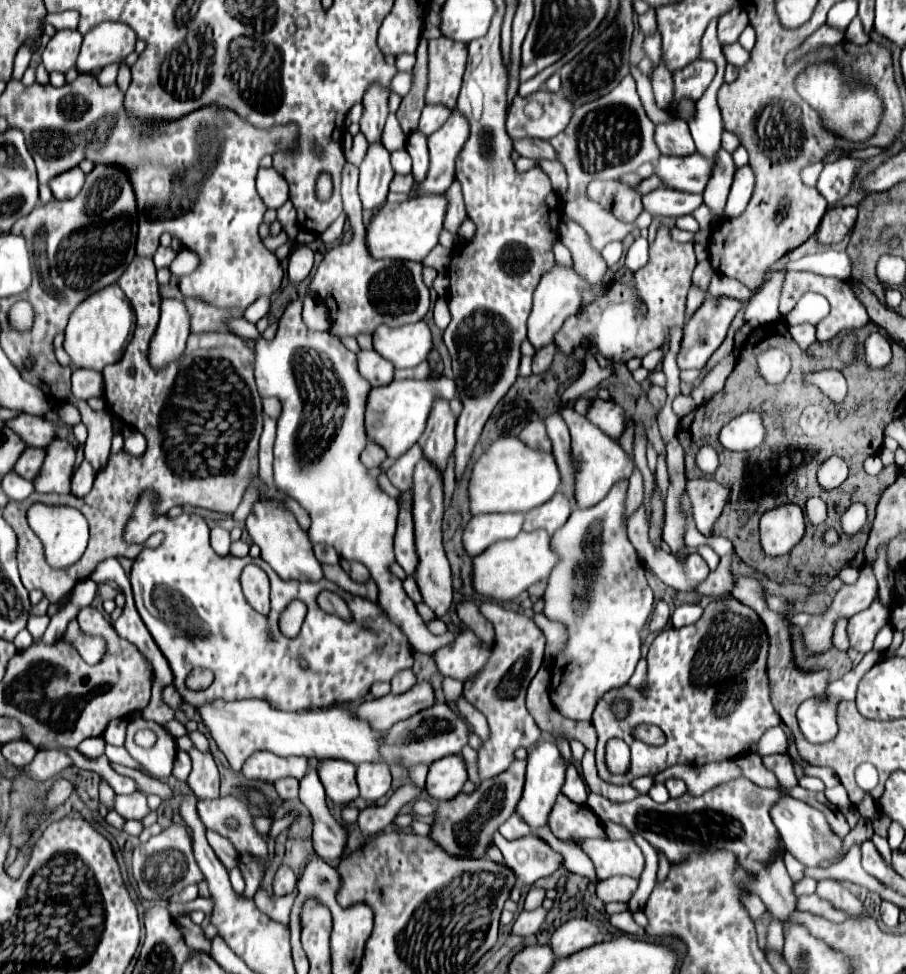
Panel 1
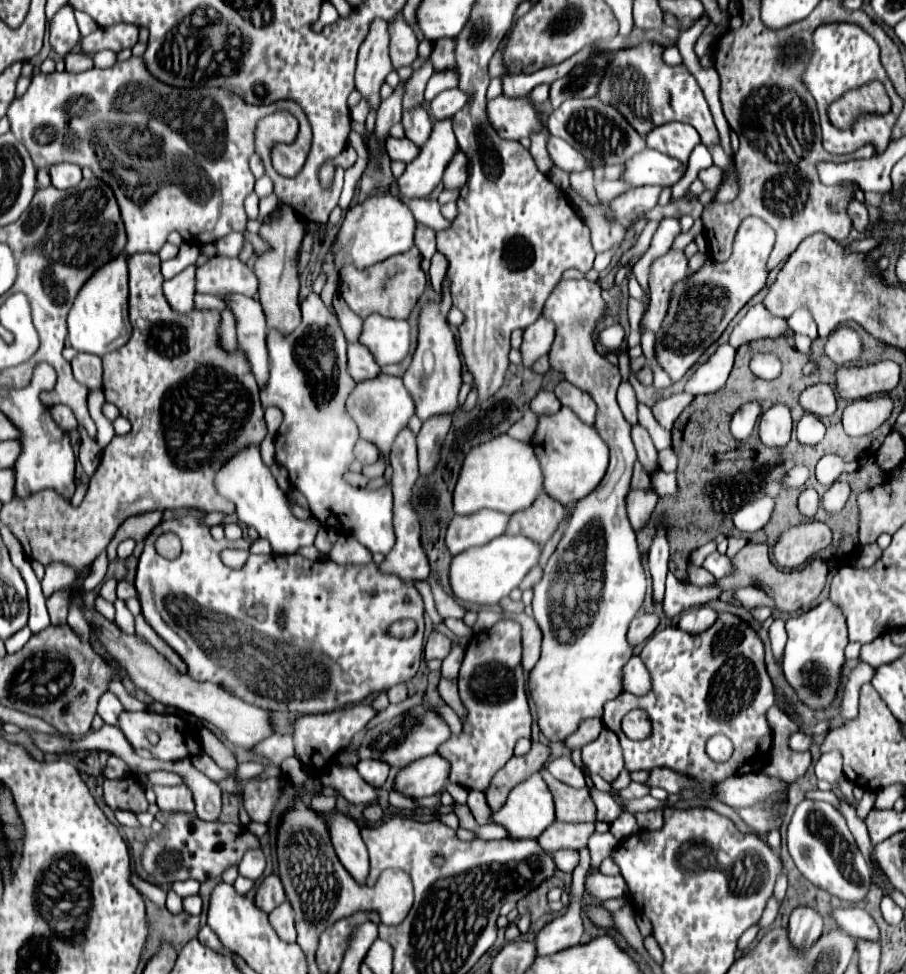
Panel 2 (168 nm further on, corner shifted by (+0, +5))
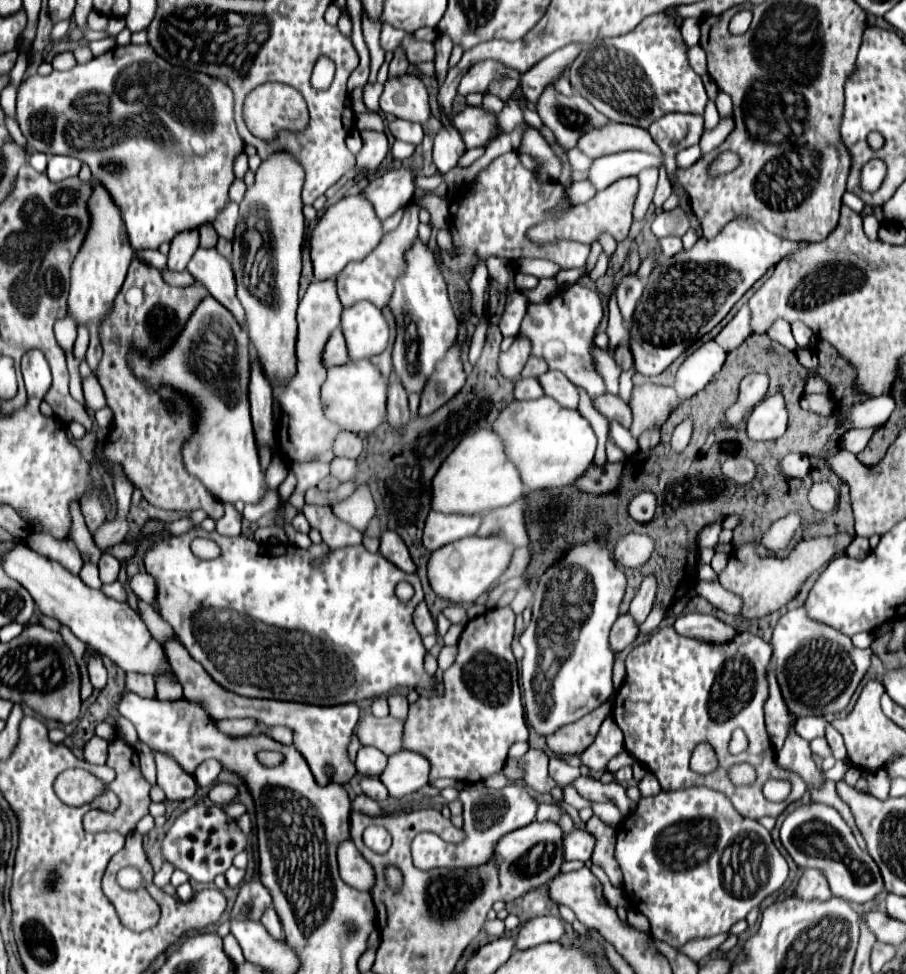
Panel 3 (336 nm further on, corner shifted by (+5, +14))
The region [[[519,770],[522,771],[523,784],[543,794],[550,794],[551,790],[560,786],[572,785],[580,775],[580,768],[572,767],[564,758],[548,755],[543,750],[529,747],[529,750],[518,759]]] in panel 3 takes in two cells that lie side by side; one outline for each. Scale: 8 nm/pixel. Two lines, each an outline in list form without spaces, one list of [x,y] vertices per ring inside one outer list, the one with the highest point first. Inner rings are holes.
[[[529,747],[525,755],[518,759],[518,767],[523,775],[523,784],[533,788],[534,791],[550,794],[551,790],[558,785],[549,776],[549,759],[550,757],[543,750]]]
[[[553,755],[550,756],[548,762],[548,772],[551,779],[555,781],[560,788],[564,789],[565,786],[572,785],[572,782],[579,778],[580,768],[574,768],[570,766],[569,763],[566,763],[564,758]]]

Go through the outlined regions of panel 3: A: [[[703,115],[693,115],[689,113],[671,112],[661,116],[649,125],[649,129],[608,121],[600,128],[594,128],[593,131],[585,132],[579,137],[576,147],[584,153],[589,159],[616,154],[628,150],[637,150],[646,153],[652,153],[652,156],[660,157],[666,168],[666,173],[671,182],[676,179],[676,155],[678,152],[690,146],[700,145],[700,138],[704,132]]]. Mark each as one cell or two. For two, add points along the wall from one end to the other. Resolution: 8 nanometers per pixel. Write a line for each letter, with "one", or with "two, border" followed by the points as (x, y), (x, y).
A: two, border (649, 129), (649, 135), (661, 151), (663, 159)

